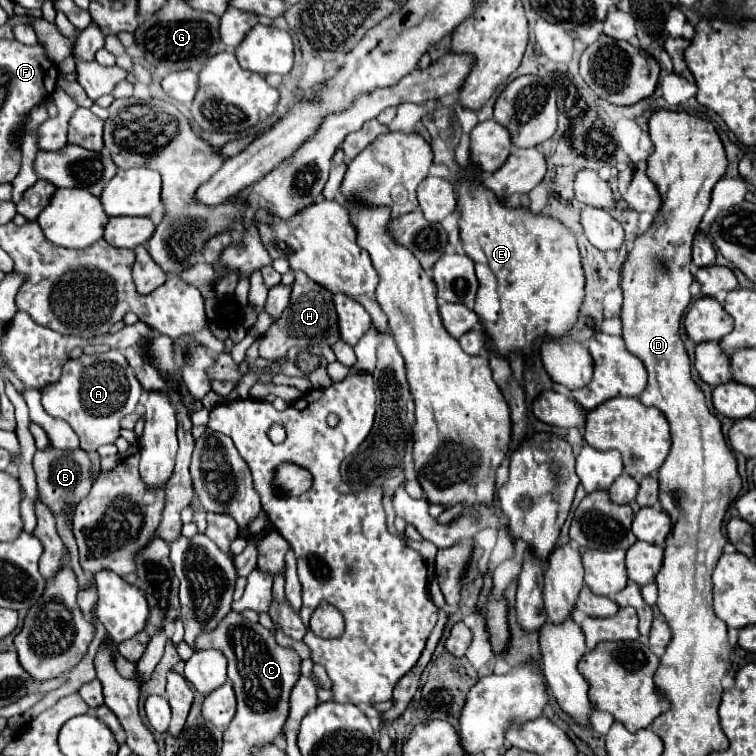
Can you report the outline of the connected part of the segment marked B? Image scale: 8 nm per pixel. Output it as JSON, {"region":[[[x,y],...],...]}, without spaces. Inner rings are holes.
{"region":[[[49,445],[43,451],[37,449],[35,459],[33,459],[33,469],[35,469],[35,475],[37,475],[37,485],[39,485],[39,499],[53,511],[53,515],[57,519],[57,531],[59,531],[65,547],[69,549],[69,563],[71,563],[73,573],[77,575],[79,589],[91,587],[91,577],[85,575],[85,571],[81,569],[81,565],[77,561],[77,543],[73,541],[71,521],[73,521],[77,501],[81,501],[81,497],[85,497],[85,493],[89,493],[89,489],[93,485],[91,467],[93,467],[93,463],[89,461],[89,455],[83,449],[63,451],[63,449],[55,449],[55,447]],[[69,509],[73,509],[73,511],[69,511]]]}

